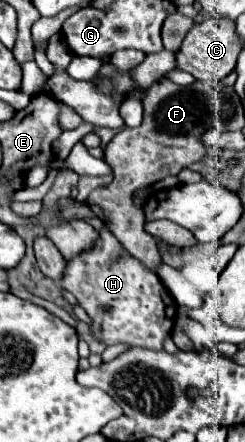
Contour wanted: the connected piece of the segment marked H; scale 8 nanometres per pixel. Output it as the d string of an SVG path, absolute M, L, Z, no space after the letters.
M101 228L99 242L89 250L67 260L65 274L61 278L61 288L71 292L81 308L93 320L91 328L97 340L107 346L117 342L127 342L129 346L161 350L163 338L171 334L173 318L177 314L177 304L167 292L157 274L143 268L137 258L129 258L127 250L119 246L117 238Z

